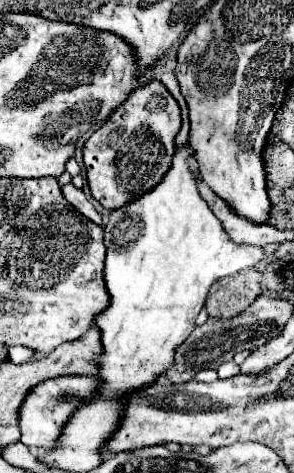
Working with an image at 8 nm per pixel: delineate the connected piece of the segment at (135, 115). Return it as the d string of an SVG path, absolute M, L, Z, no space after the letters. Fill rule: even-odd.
M150 79L146 85L134 89L126 99L126 105L122 103L122 107L118 107L110 115L110 119L84 145L84 165L88 169L88 185L92 197L100 201L102 207L116 209L150 191L170 169L174 155L174 139L178 131L180 131L180 107L162 81Z

